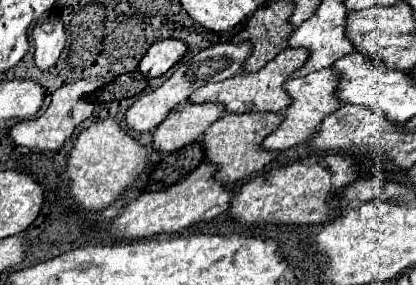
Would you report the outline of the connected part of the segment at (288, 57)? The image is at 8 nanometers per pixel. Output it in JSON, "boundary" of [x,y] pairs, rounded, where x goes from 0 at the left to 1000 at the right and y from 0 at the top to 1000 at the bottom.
{"boundary":[[[683,172],[673,179],[649,221],[639,221],[639,235],[630,235],[615,256],[577,256],[563,263],[543,284],[529,291],[505,291],[490,298],[481,312],[471,312],[457,333],[457,361],[534,361],[538,382],[548,396],[591,396],[591,389],[649,389],[649,396],[668,396],[673,382],[692,375],[697,347],[683,319],[683,284],[692,277],[692,263],[712,242],[721,242],[731,228],[740,200],[736,172]]]}

